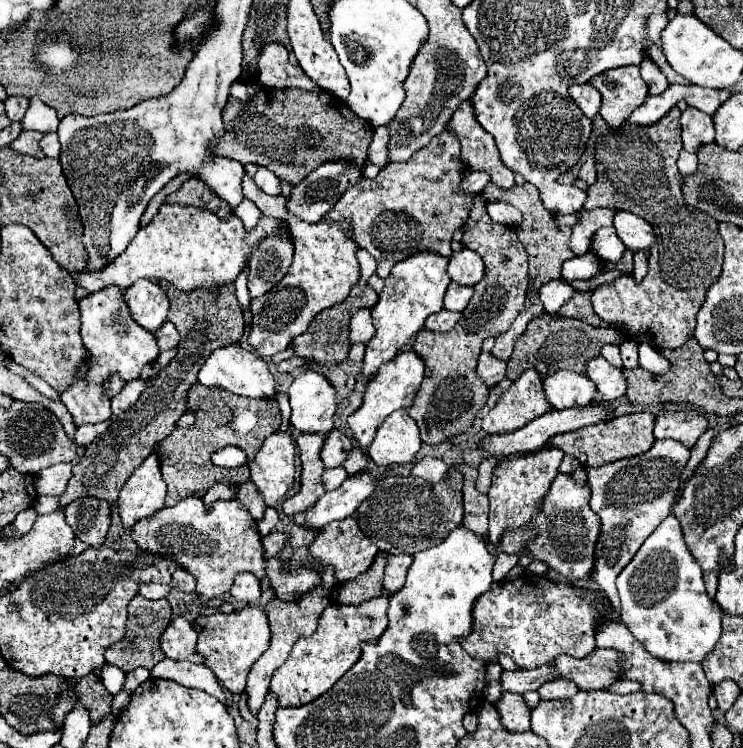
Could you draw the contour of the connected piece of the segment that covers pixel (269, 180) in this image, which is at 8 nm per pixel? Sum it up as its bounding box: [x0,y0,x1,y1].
[253,168,281,196]

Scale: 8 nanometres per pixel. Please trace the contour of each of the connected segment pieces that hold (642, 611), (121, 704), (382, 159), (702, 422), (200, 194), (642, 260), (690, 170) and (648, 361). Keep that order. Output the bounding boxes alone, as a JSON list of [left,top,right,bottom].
[[617,514,725,664],[112,690,130,716],[367,126,389,168],[653,412,707,448],[165,178,231,218],[631,250,647,284],[677,150,697,176],[639,344,669,376]]

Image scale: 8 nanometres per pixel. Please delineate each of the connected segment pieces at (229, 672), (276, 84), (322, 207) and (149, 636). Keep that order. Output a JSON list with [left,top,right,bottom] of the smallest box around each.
[[193,606,269,694],[259,42,321,90],[287,162,361,222],[105,596,171,672]]

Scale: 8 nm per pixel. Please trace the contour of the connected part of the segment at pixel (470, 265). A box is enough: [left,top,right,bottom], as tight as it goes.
[447,248,485,286]

